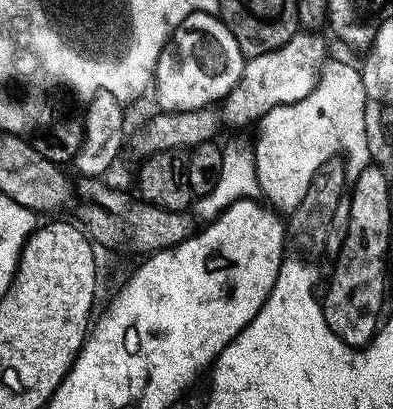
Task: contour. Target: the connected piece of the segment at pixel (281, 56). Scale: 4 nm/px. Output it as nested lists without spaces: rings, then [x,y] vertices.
[[[298,32],[278,50],[248,59],[235,88],[231,88],[231,92],[220,103],[220,121],[229,126],[245,126],[248,122],[257,124],[267,112],[271,112],[271,108],[298,102],[307,92],[311,92],[327,58],[325,42],[321,37],[317,32]]]

